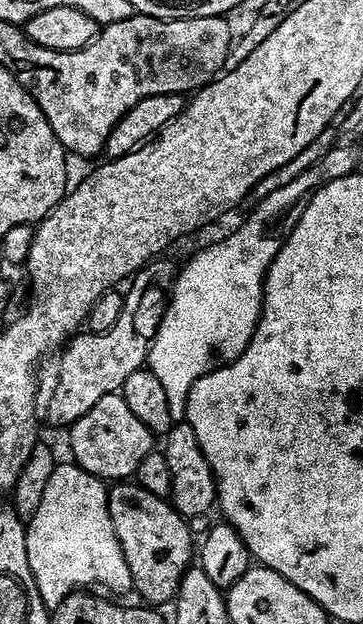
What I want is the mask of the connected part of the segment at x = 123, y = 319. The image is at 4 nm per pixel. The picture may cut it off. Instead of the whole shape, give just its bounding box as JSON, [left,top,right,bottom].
[42,258,178,430]

